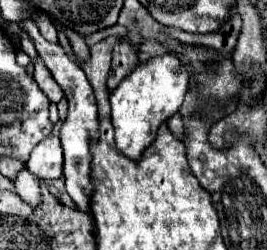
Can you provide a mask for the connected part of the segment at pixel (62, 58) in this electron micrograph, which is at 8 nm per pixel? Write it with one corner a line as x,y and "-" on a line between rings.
26,16
22,22
20,22
20,28
28,32
30,40
34,42
38,54
44,58
46,62
46,68
50,70
50,74
54,76
54,80
60,84
60,88
64,90
66,98
68,98
68,116
60,128
60,142
62,142
62,148
64,148
64,178
66,178
66,192
70,194
70,198
74,200
74,204
80,208
80,210
90,210
88,202
90,202
90,160
92,160
92,154
90,154
90,142
96,134
98,134
98,112
96,112
96,100
94,100
94,92
92,92
92,86
84,74
84,70
72,62
66,52
62,50
60,44
50,44
48,40
42,38
42,34
38,32
38,26
34,22
32,16

